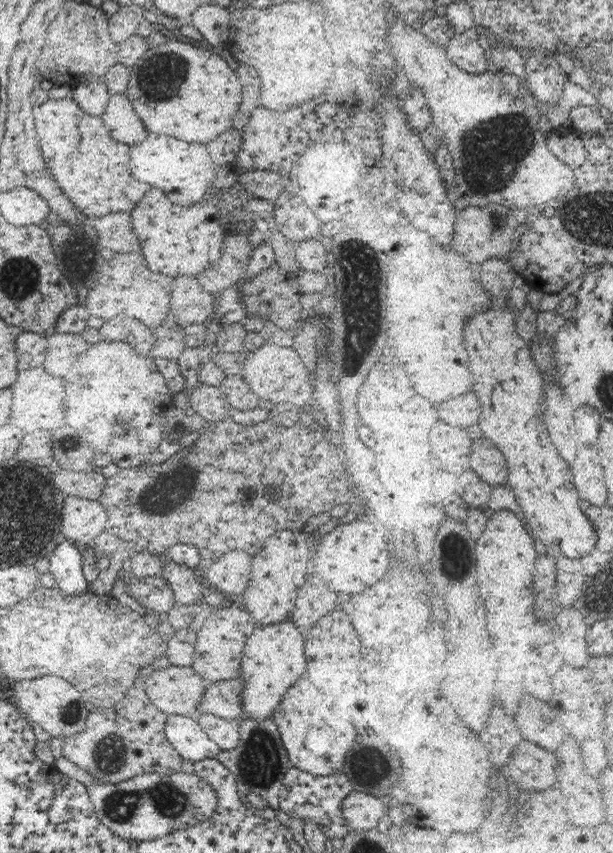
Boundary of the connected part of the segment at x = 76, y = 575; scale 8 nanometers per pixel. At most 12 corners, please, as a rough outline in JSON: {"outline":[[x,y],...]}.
{"outline":[[62,538],[44,567],[65,594],[87,588],[86,551]]}

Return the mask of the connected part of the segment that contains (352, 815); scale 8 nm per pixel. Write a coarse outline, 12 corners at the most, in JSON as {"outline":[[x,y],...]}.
{"outline":[[350,792],[339,807],[349,831],[378,828],[387,802]]}

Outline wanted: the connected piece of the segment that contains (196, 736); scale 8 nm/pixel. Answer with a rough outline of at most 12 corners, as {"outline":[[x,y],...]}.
{"outline":[[170,715],[165,735],[185,760],[217,758],[223,745],[193,715]]}

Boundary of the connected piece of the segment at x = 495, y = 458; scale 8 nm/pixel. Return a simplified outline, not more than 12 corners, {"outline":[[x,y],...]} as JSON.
{"outline":[[474,440],[470,464],[490,484],[506,482],[504,456]]}

